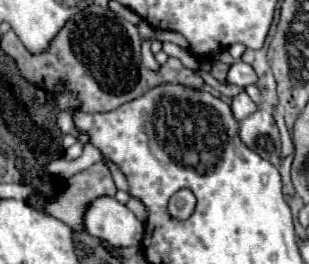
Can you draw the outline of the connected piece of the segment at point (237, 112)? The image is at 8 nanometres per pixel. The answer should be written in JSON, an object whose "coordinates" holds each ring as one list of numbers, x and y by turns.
{"coordinates":[[239,93,237,97,233,97,231,111,233,111,235,119,241,121,241,119,245,119,245,115,251,115,253,111,257,111,257,103,253,103,247,93]]}

